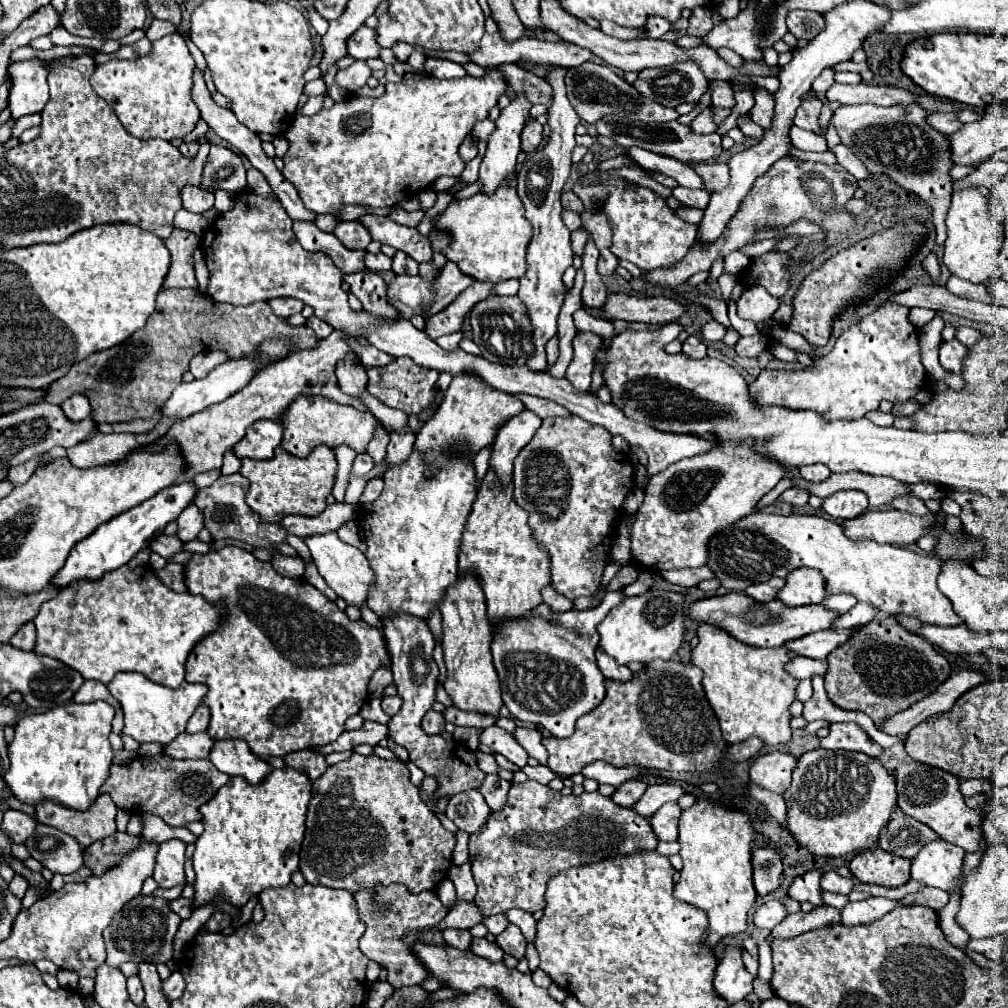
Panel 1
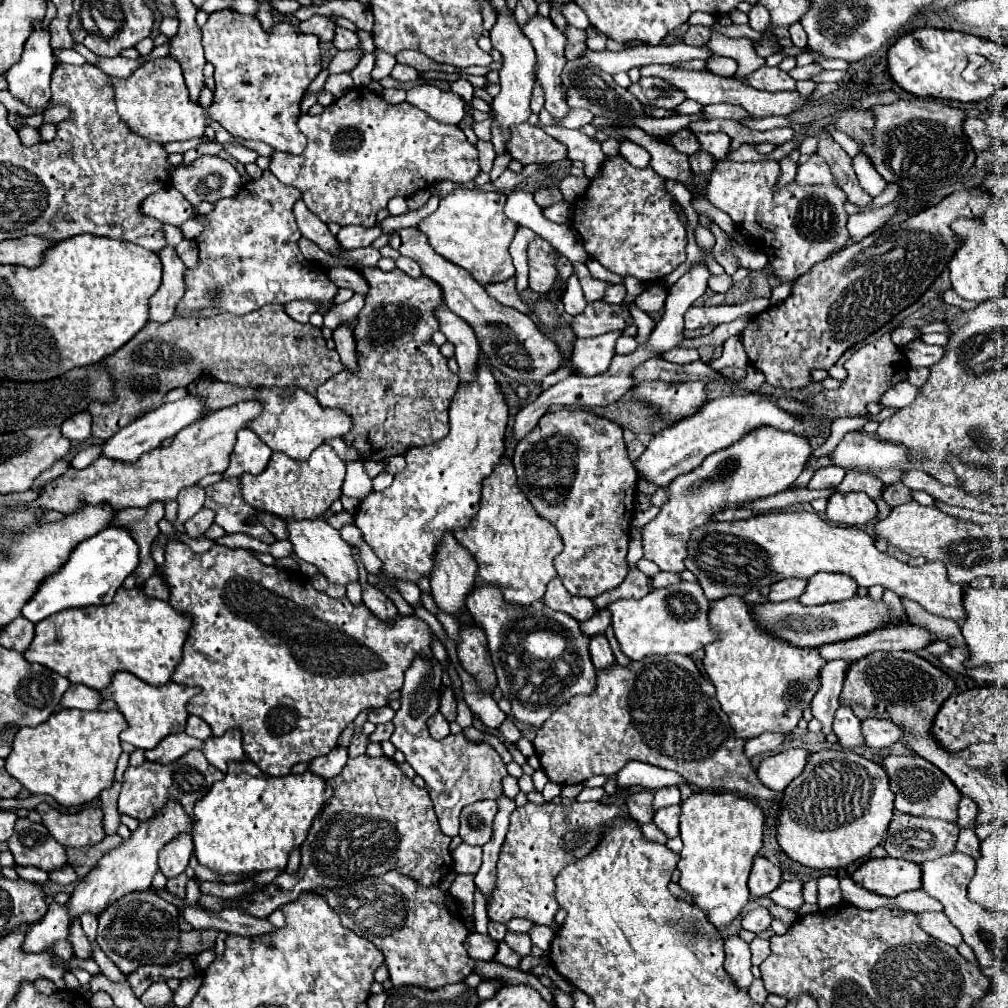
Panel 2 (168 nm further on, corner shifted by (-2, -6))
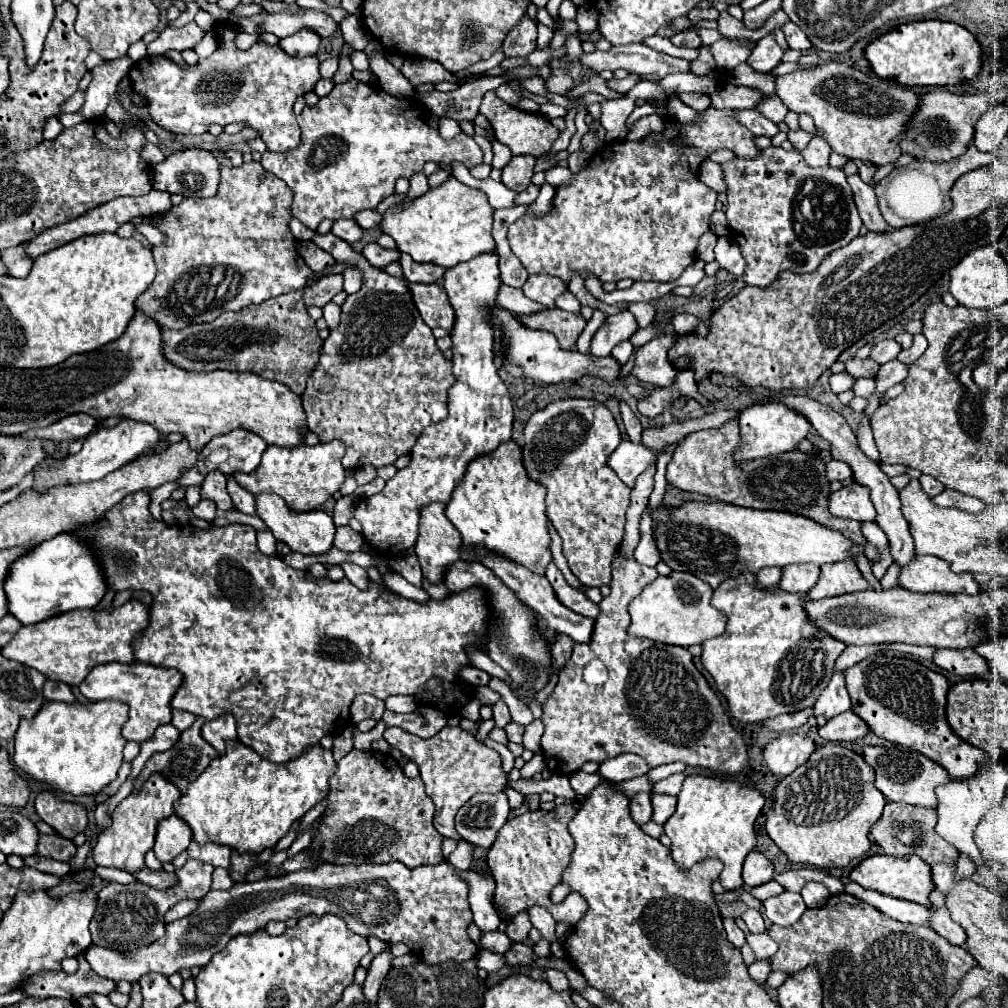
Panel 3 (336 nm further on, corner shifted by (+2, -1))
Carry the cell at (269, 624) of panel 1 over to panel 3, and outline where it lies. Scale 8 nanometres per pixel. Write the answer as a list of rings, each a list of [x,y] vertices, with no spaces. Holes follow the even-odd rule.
[[[140,490],[136,494],[126,496],[120,504],[116,504],[114,508],[110,508],[104,516],[102,522],[94,528],[82,530],[78,532],[80,536],[94,540],[96,550],[100,552],[100,560],[104,564],[104,572],[108,576],[108,586],[114,590],[126,590],[126,588],[134,588],[134,590],[148,590],[154,598],[152,608],[150,608],[150,626],[146,632],[140,634],[140,638],[136,638],[136,646],[134,646],[134,656],[140,662],[148,662],[160,668],[176,668],[184,674],[184,684],[178,688],[172,706],[176,710],[186,710],[192,712],[196,716],[204,716],[206,720],[216,720],[224,714],[232,714],[236,718],[238,724],[238,740],[252,748],[256,754],[260,754],[262,758],[270,760],[270,762],[290,762],[294,758],[300,758],[308,746],[314,746],[320,742],[322,736],[326,734],[338,734],[340,730],[344,730],[348,726],[348,708],[352,704],[352,700],[358,694],[372,694],[380,700],[386,700],[392,694],[412,694],[416,696],[422,686],[426,684],[428,678],[438,676],[444,680],[444,690],[446,696],[444,700],[432,700],[430,696],[426,696],[428,702],[438,704],[438,708],[442,708],[444,714],[458,714],[460,708],[468,702],[468,692],[466,692],[466,684],[462,680],[458,680],[458,670],[468,662],[468,656],[464,652],[464,646],[474,644],[476,638],[482,638],[482,642],[486,644],[486,624],[488,624],[488,606],[486,606],[486,596],[480,588],[470,588],[458,594],[452,594],[450,598],[436,602],[430,600],[426,604],[418,604],[414,600],[402,598],[402,596],[394,596],[384,592],[378,584],[370,584],[368,592],[360,592],[348,578],[340,580],[340,582],[332,582],[328,578],[324,580],[316,580],[308,570],[294,570],[290,566],[286,566],[278,556],[266,556],[258,550],[256,546],[256,530],[252,526],[244,526],[244,524],[230,524],[224,528],[216,528],[212,526],[210,530],[200,530],[192,524],[180,526],[180,524],[164,524],[164,522],[156,522],[150,512],[148,512],[148,504],[150,504],[150,494],[146,490]]]

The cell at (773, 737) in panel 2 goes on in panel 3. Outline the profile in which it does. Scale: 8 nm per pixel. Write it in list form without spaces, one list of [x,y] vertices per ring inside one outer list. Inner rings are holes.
[[[806,708],[804,712],[796,712],[796,714],[788,714],[788,716],[776,716],[772,720],[766,720],[764,728],[778,732],[778,734],[780,732],[794,732],[800,726],[804,726],[810,716],[812,716],[812,708]]]

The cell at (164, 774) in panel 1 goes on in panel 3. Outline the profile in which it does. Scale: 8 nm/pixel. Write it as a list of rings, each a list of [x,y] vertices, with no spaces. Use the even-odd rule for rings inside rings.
[[[198,718],[192,728],[188,728],[188,730],[182,732],[182,736],[180,736],[180,740],[174,744],[174,748],[170,748],[168,752],[154,754],[154,756],[146,762],[146,766],[142,768],[142,772],[138,774],[138,778],[134,778],[132,792],[140,792],[140,790],[142,790],[142,784],[144,784],[152,774],[160,774],[162,778],[166,778],[168,782],[172,782],[182,794],[186,794],[188,786],[210,766],[212,760],[218,758],[218,752],[216,752],[210,744],[206,744],[204,738],[200,736],[202,724],[204,724],[204,718]]]

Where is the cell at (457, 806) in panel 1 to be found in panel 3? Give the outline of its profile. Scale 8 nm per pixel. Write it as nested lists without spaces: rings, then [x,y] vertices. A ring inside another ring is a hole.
[[[504,792],[476,794],[456,814],[456,832],[470,844],[490,848],[508,818],[510,806]]]

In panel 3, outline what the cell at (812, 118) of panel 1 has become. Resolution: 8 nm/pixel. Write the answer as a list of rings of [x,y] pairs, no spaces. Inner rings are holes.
[[[850,174],[848,184],[852,186],[854,202],[858,206],[858,212],[860,212],[864,226],[872,232],[886,232],[888,224],[884,224],[884,218],[878,210],[878,198],[874,192],[874,186],[862,182],[862,178],[858,174]]]

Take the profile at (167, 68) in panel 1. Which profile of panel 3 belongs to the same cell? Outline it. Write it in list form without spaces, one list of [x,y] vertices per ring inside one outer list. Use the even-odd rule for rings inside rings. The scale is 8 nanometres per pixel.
[[[216,22],[218,48],[196,68],[182,70],[166,56],[146,56],[130,70],[130,84],[146,100],[150,118],[174,134],[204,134],[210,124],[244,122],[260,132],[272,152],[288,152],[300,146],[300,126],[292,112],[298,96],[310,92],[320,80],[318,58],[288,56],[280,44],[256,42],[248,50],[238,50],[234,40],[238,28],[230,22]]]

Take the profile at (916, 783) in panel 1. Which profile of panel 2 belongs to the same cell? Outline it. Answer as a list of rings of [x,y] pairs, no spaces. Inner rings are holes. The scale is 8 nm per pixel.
[[[918,755],[908,757],[884,757],[882,767],[888,773],[890,789],[894,793],[894,807],[902,813],[910,813],[916,817],[930,817],[930,819],[944,819],[944,821],[956,821],[958,819],[958,801],[960,791],[956,785],[932,763]]]

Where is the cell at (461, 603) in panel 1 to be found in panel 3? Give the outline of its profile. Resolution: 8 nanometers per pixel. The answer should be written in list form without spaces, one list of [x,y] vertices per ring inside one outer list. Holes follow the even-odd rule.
[[[430,504],[420,512],[420,536],[414,550],[430,584],[444,582],[448,568],[460,560],[460,546],[460,532],[444,516],[444,504]]]

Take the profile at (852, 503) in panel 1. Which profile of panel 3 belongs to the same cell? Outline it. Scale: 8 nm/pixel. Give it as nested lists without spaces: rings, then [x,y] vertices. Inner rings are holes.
[[[850,484],[834,492],[828,498],[828,510],[838,518],[850,518],[858,522],[876,518],[876,508],[870,500],[870,492],[860,484]]]

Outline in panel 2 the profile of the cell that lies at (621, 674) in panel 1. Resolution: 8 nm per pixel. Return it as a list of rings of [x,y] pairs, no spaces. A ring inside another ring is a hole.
[[[602,633],[592,635],[592,643],[588,645],[588,649],[590,649],[590,657],[592,657],[592,663],[596,665],[596,669],[606,669],[612,663],[616,663],[606,635],[602,635]]]

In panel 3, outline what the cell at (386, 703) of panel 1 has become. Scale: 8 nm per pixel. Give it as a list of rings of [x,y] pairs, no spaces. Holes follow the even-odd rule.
[[[360,694],[360,696],[356,696],[356,700],[350,706],[350,714],[352,714],[352,722],[354,724],[358,724],[364,718],[380,720],[380,716],[384,714],[384,702],[374,698],[374,696]]]

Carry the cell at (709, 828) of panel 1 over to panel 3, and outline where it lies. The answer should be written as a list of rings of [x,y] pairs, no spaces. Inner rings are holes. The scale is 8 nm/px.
[[[690,774],[682,782],[678,794],[678,806],[672,818],[664,824],[666,836],[672,840],[670,854],[680,868],[692,868],[706,858],[718,858],[724,864],[720,882],[724,890],[738,890],[742,882],[742,862],[746,854],[756,846],[754,822],[762,812],[764,796],[734,780],[722,780],[712,776]]]

